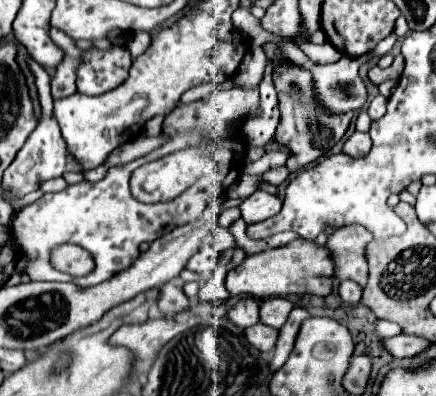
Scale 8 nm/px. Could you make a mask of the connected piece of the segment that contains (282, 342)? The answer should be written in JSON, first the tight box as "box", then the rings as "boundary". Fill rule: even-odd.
{"box":[269,308,309,372],"boundary":[[[293,308],[291,310],[287,322],[279,330],[279,338],[277,338],[277,344],[275,344],[275,354],[273,354],[271,362],[269,362],[269,370],[271,372],[279,370],[279,366],[289,358],[289,354],[293,350],[293,344],[295,344],[295,336],[299,332],[299,326],[307,318],[309,318],[309,314],[303,308]]]}

